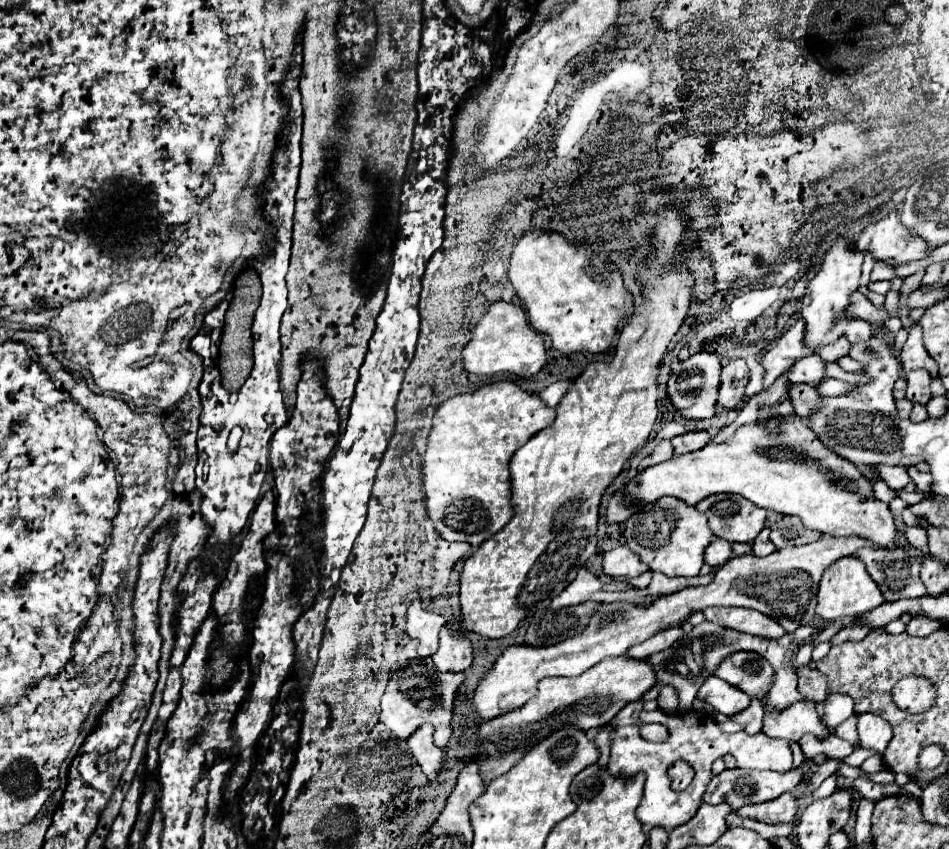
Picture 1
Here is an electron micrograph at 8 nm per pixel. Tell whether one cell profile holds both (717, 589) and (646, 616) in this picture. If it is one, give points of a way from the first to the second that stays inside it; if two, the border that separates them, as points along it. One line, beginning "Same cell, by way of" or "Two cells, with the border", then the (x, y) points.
Same cell, by way of (682, 602)

